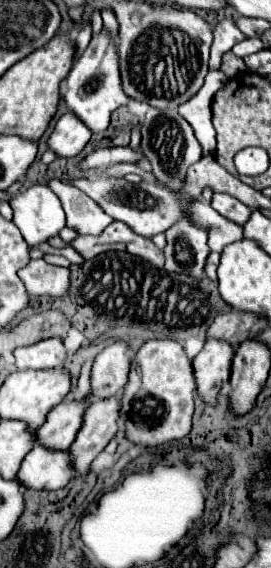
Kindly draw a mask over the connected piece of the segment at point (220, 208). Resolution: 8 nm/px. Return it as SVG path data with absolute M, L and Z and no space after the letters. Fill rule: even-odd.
M215 194L211 206L213 206L221 216L225 216L225 218L229 218L229 220L235 220L235 222L241 224L241 226L243 226L243 224L249 220L249 216L251 216L251 208L247 208L243 202L235 200L233 196L227 196L227 194Z

